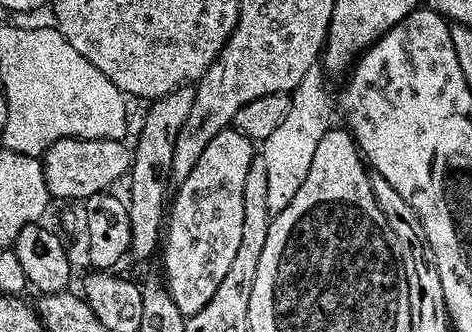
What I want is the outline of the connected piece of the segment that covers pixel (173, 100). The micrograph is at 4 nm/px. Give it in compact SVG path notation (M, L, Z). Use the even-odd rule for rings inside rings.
M187 85L179 87L168 97L151 102L149 104L150 112L146 115L146 120L142 123L142 132L138 135L138 148L133 148L134 166L131 167L128 176L130 183L130 199L128 206L130 209L130 220L132 221L132 245L130 246L130 255L138 259L150 259L159 254L160 242L164 233L164 224L168 219L168 195L166 199L166 190L172 187L170 182L170 169L172 161L176 155L176 141L180 139L180 129L188 123L188 116L192 113L194 104L195 88Z

